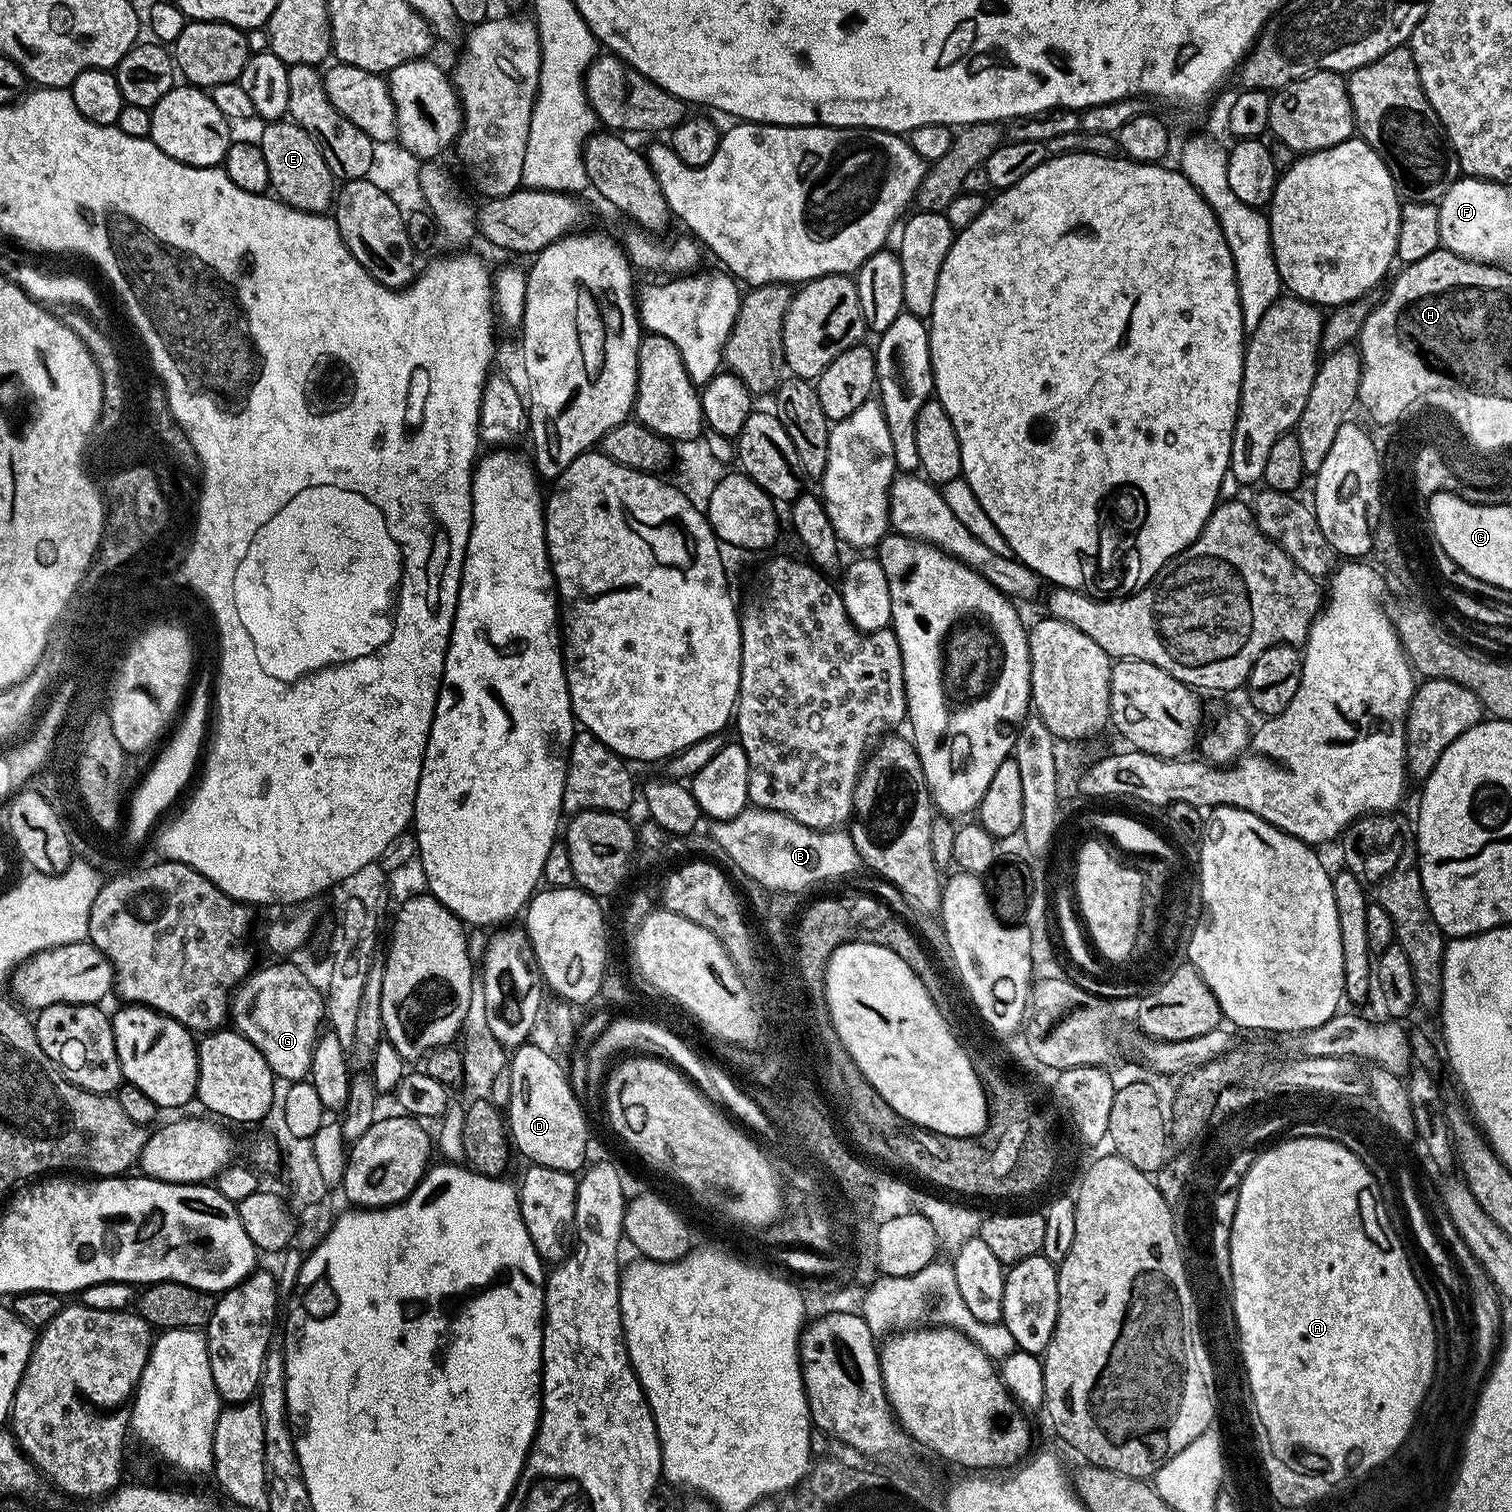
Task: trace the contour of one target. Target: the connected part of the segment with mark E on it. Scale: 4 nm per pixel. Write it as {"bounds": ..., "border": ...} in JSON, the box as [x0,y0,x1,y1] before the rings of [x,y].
{"bounds":[258,118,334,213],"border":[[[288,118],[273,120],[263,127],[258,143],[262,158],[266,158],[268,183],[275,195],[291,208],[301,208],[303,212],[327,213],[334,204],[334,177],[330,166],[326,166],[322,158],[318,142],[314,142],[310,133]]]}

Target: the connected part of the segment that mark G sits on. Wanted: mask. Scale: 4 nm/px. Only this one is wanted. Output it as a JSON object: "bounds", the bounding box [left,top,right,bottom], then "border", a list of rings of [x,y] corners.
{"bounds":[238,963,325,1082],"border":[[[276,963],[280,964],[270,965],[260,977],[259,975],[255,977],[256,993],[252,996],[252,1009],[241,1018],[238,1028],[242,1035],[260,1051],[262,1058],[266,1058],[273,1076],[284,1082],[304,1082],[309,1079],[312,1070],[312,1051],[322,1035],[320,1023],[324,1020],[325,997],[310,984],[299,963]]]}

